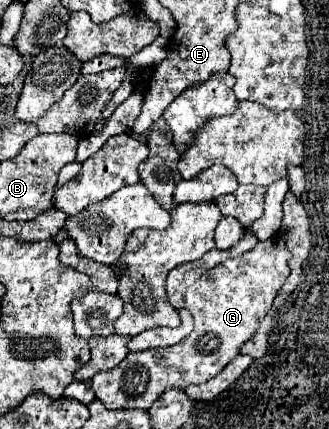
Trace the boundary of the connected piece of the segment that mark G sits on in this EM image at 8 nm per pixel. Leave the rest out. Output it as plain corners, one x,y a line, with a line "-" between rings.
273,236
271,240
259,242
253,250
245,252
243,256
225,260
223,264
219,264
219,266
211,268
209,272
205,272
185,292
185,308
195,318
193,332
185,340
175,344
175,346
157,348
157,350
153,348
153,350
143,350
143,352
129,352
127,358
119,366
115,366
113,370
95,374
91,378
91,386
93,386
95,396
109,410
117,410
117,408
143,408
143,410
149,410
151,404
163,394
165,388
169,388
169,386
187,388
189,384
203,384
203,382
211,380
213,376
217,376
239,354
241,344
255,336
255,332
259,328
259,322
271,310
279,288
283,286
283,282
289,276
289,264
287,264
289,258
291,258
291,252
287,250
285,240
281,236

